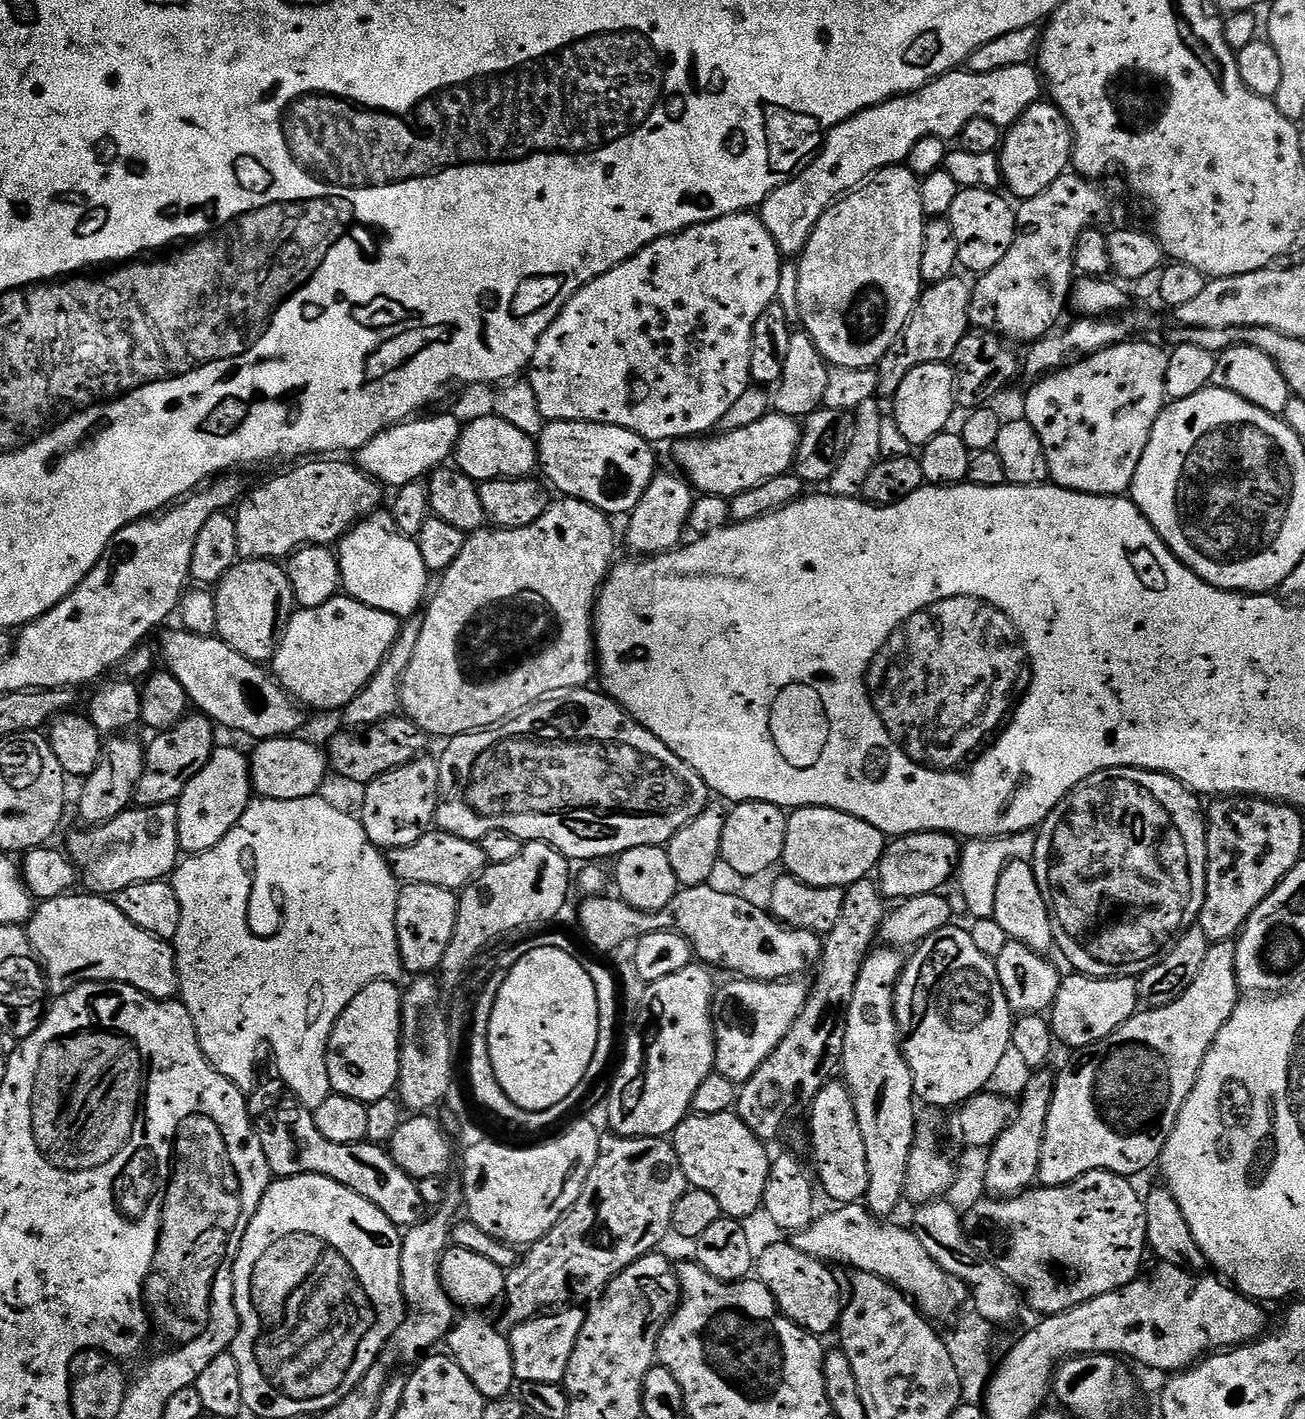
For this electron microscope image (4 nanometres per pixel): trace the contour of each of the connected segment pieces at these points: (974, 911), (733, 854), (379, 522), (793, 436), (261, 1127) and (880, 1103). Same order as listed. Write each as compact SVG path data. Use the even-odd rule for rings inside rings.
M1035 831L1015 832L1009 836L986 836L972 838L960 849L960 866L956 869L955 883L960 883L960 896L964 899L964 908L972 920L990 920L994 914L994 902L998 894L998 878L1002 870L1015 860L1031 861L1036 849Z
M745 800L737 803L733 812L729 811L722 826L721 861L732 872L740 876L760 876L779 865L784 858L786 846L786 826L789 813L777 804L767 804L761 800Z
M377 510L364 517L337 543L336 553L339 558L341 587L345 595L353 600L360 601L371 609L390 613L400 620L408 619L423 607L430 590L430 584L428 588L430 573L422 554L419 553L415 539L399 530L391 511Z
M769 414L743 430L677 440L671 445L672 456L676 459L675 467L697 493L731 498L789 471L796 463L801 431L793 417Z
M276 1078L266 1081L265 1084L264 1081L257 1083L256 1087L251 1089L247 1101L252 1128L258 1134L258 1142L262 1142L262 1150L266 1150L266 1162L270 1166L273 1177L325 1176L330 1178L334 1182L354 1190L354 1194L366 1198L374 1206L378 1206L378 1210L382 1210L382 1214L386 1214L386 1218L390 1218L393 1224L404 1230L414 1227L415 1224L425 1219L426 1205L420 1193L419 1183L413 1180L411 1176L407 1176L396 1165L392 1155L381 1145L367 1142L363 1144L339 1144L322 1138L316 1125L315 1115L288 1091L283 1082Z
M891 946L877 947L864 959L854 998L850 998L842 1061L842 1080L852 1095L858 1130L862 1130L862 1142L866 1142L866 1166L870 1166L866 1207L877 1218L891 1217L888 1215L899 1206L900 1199L905 1199L904 1183L918 1127L912 1075L900 1049L894 1014L896 984L905 963L905 953Z

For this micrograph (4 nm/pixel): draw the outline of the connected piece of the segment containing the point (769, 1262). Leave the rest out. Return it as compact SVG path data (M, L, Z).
M790 1242L768 1244L759 1249L754 1260L754 1272L760 1283L765 1284L776 1304L784 1315L788 1316L800 1328L821 1338L827 1332L835 1333L844 1313L845 1297L840 1296L840 1284L825 1261L816 1260L810 1254L802 1254Z

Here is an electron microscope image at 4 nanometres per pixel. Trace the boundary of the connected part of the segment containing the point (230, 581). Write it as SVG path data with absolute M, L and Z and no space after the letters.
M241 559L215 585L217 606L215 635L238 650L242 658L257 662L271 661L286 621L294 611L292 587L287 571L275 560Z

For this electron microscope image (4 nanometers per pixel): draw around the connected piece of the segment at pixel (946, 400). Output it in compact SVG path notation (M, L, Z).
M951 363L923 364L914 366L906 378L902 378L902 386L898 386L895 396L891 397L892 416L896 419L896 428L900 436L908 444L923 446L929 444L939 432L945 431L952 420L952 411L957 411L954 382L956 375L952 372Z

